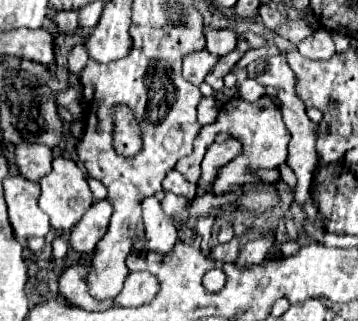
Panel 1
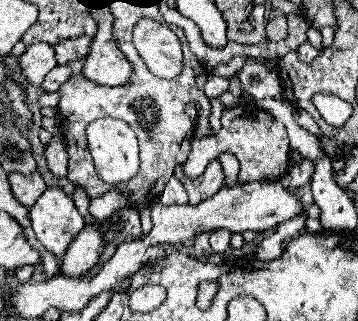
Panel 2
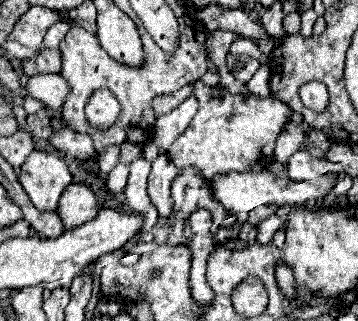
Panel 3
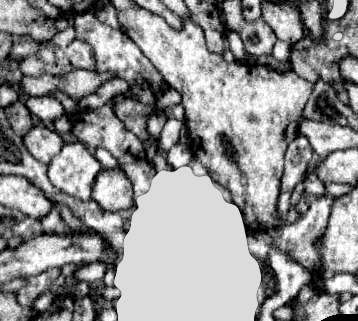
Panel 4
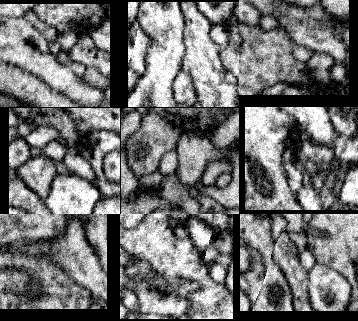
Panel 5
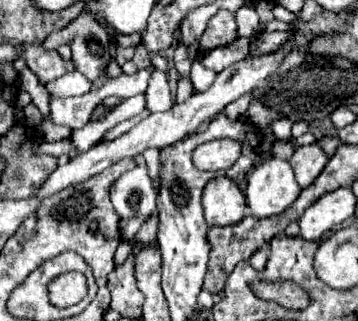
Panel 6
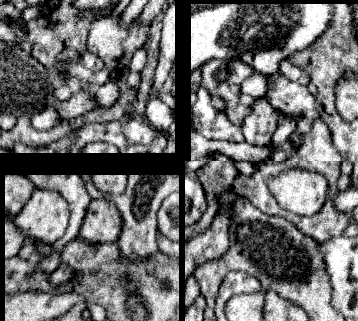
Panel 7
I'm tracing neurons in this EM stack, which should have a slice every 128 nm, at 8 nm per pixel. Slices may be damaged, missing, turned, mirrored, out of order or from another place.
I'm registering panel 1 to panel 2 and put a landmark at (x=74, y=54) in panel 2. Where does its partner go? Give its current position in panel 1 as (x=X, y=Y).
(x=88, y=24)

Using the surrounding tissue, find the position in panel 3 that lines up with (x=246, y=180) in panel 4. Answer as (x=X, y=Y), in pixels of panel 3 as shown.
(x=226, y=197)

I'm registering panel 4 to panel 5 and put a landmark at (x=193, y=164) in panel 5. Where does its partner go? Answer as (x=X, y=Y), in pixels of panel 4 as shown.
(x=301, y=48)

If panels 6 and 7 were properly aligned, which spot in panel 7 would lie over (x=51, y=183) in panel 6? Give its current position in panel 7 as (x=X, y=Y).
(x=268, y=202)

